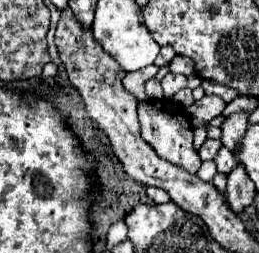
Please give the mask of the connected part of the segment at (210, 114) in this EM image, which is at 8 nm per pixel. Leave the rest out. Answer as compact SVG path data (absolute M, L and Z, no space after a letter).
M205 95L201 101L195 101L189 109L187 109L187 115L189 115L189 121L193 125L193 129L197 127L203 127L205 123L209 123L213 117L219 117L225 109L225 101L217 95Z

